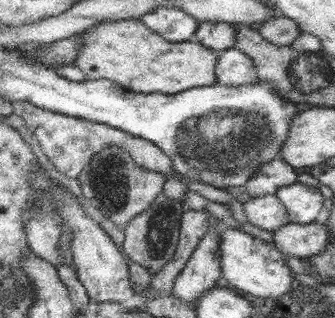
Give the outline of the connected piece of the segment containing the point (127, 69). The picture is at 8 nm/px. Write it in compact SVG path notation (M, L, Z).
M130 18L118 21L105 21L88 31L82 32L82 45L74 66L79 68L86 78L107 79L120 84L123 88L136 93L155 92L168 95L179 94L195 87L211 86L218 82L217 66L219 54L214 49L194 40L172 43L157 32L153 32L142 19Z

